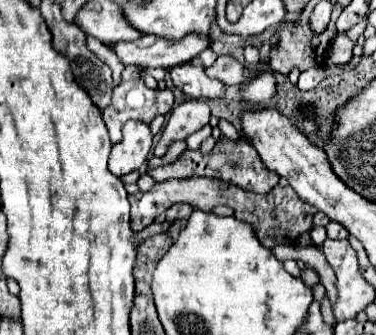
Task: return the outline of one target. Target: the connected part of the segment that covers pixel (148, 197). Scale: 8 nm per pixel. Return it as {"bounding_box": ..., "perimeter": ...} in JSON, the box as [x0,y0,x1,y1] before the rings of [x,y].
{"bounding_box":[130,177,316,249],"perimeter":[[[188,177],[188,179],[168,179],[162,183],[156,183],[150,191],[146,193],[136,193],[130,195],[130,221],[132,221],[132,229],[144,229],[146,225],[150,225],[158,215],[166,213],[174,203],[188,203],[192,207],[198,207],[200,211],[212,211],[216,205],[228,205],[234,209],[236,217],[246,219],[248,223],[254,225],[256,235],[260,235],[260,241],[264,247],[274,249],[276,245],[296,245],[296,241],[300,239],[300,235],[308,233],[314,223],[314,215],[316,215],[316,207],[296,199],[290,189],[280,189],[278,193],[284,193],[284,199],[274,197],[276,189],[268,195],[258,195],[252,191],[244,191],[236,185],[228,185],[222,179],[212,179],[212,177]]]}

